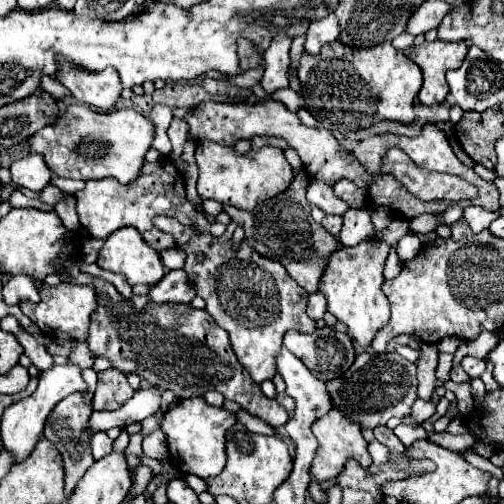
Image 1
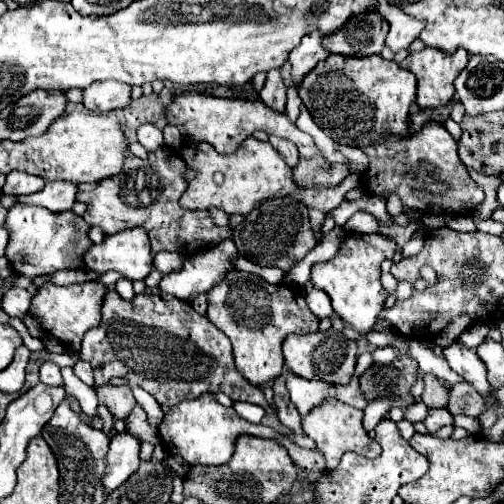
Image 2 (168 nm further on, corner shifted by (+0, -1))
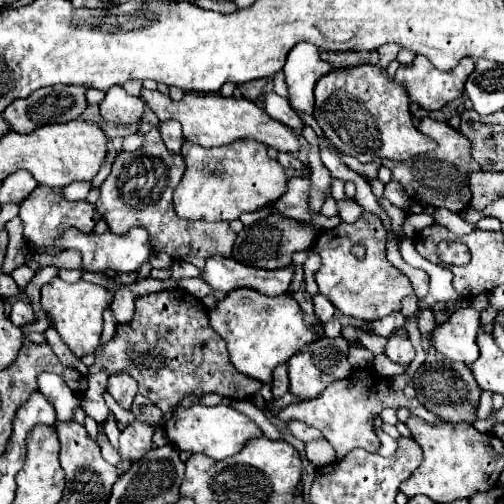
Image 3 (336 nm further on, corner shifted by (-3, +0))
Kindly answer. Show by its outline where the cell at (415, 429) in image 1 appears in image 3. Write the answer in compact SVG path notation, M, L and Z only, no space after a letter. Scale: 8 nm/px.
M483 391L481 393L482 399L478 405L478 419L486 419L493 410L492 396L493 393L490 391Z

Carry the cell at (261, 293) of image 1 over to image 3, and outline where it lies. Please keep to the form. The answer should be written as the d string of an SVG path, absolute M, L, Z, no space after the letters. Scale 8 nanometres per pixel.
M254 289L230 291L226 299L210 311L210 325L226 341L232 365L240 373L262 383L270 383L274 367L286 363L292 353L298 353L314 339L314 331L302 321L300 305L286 293L280 297L268 297Z

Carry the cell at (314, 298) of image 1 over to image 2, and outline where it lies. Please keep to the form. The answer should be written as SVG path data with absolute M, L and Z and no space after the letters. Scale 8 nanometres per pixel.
M307 282L303 294L305 294L305 300L307 300L309 310L311 310L319 320L321 320L321 318L329 318L329 316L333 316L331 300L329 300L329 296L327 296L323 290L317 290L311 282Z

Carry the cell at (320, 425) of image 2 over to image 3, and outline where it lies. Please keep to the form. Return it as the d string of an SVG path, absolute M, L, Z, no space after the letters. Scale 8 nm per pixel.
M372 367L354 369L350 373L350 377L330 383L320 393L320 397L316 397L312 401L304 401L304 403L290 403L290 405L282 407L278 413L270 411L270 401L264 401L264 409L270 415L276 415L282 421L300 419L302 423L320 429L322 435L328 439L328 443L334 447L338 459L344 459L344 455L348 451L356 449L356 447L362 447L362 449L366 449L370 453L376 453L376 449L380 447L380 441L378 441L378 435L374 431L374 417L384 407L406 408L409 409L412 415L428 419L428 423L440 423L440 419L436 419L432 413L426 413L428 409L424 409L424 405L420 405L412 385L406 385L404 389L396 391L396 389L392 389L390 379L382 377L382 375L374 375Z

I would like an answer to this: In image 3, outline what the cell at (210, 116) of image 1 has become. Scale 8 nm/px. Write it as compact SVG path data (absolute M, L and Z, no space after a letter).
M142 89L140 97L156 113L160 121L168 121L168 119L180 121L184 139L202 147L228 145L238 139L254 139L264 143L266 147L274 147L276 151L290 151L290 153L296 151L298 147L298 135L292 129L268 117L264 109L260 109L254 101L248 99L222 97L218 93L210 93L210 95L186 93L182 101L172 101L168 95L162 95L160 91L148 91L148 89Z

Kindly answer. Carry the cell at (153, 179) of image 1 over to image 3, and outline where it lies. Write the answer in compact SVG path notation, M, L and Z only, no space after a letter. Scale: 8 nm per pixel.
M150 129L144 137L144 145L140 151L136 153L118 153L112 173L108 175L108 179L102 183L100 187L100 199L96 201L96 209L102 213L102 219L110 225L112 233L126 233L132 227L142 227L150 233L150 245L154 251L162 251L168 253L172 259L178 261L188 261L192 265L196 265L200 271L204 271L204 263L208 257L214 255L222 255L222 257L230 257L232 253L232 245L236 239L236 233L230 229L230 223L208 223L208 221L186 221L186 219L178 219L178 215L174 213L172 207L172 191L176 189L176 185L180 183L184 173L184 159L180 153L170 153L158 133L158 129Z

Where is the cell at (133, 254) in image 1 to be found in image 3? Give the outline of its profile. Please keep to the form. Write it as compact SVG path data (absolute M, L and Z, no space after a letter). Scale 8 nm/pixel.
M136 227L130 229L124 235L114 235L114 233L82 233L78 229L66 229L60 239L56 239L56 249L78 249L82 253L82 269L84 271L106 271L114 269L120 273L130 273L140 269L140 265L150 257L152 247L148 245L148 231Z

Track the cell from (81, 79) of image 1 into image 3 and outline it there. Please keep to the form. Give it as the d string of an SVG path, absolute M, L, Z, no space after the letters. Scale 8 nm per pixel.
M114 85L114 89L108 89L106 99L100 103L100 115L118 125L132 125L142 121L144 103L140 97L132 97L122 87Z

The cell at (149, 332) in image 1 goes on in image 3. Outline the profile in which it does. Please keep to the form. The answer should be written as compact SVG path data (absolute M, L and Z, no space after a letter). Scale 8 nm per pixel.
M184 289L136 297L132 323L118 325L112 341L96 351L96 361L88 373L88 391L82 399L82 409L98 425L104 425L108 419L109 409L102 399L106 381L112 373L122 371L138 381L138 391L162 413L172 411L188 395L200 397L206 393L218 393L230 399L250 399L262 387L260 381L232 369L224 339L208 323L206 307Z

